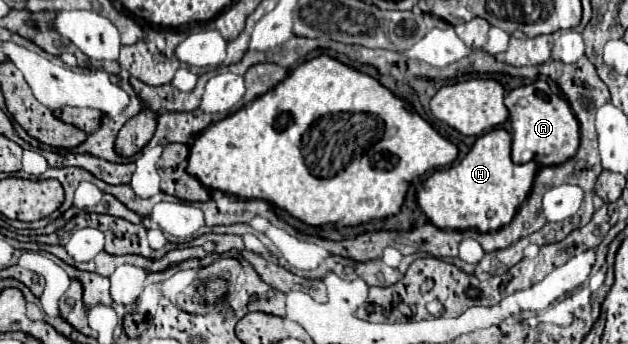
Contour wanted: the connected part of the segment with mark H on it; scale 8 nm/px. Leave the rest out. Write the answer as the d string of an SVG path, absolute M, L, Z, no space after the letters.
M492 129L476 139L472 149L460 163L436 171L426 179L422 193L418 191L416 195L416 201L420 211L434 227L454 231L476 229L480 233L488 233L498 231L512 221L518 207L524 203L532 189L538 165L516 165L510 159L510 143L512 137L508 131Z

